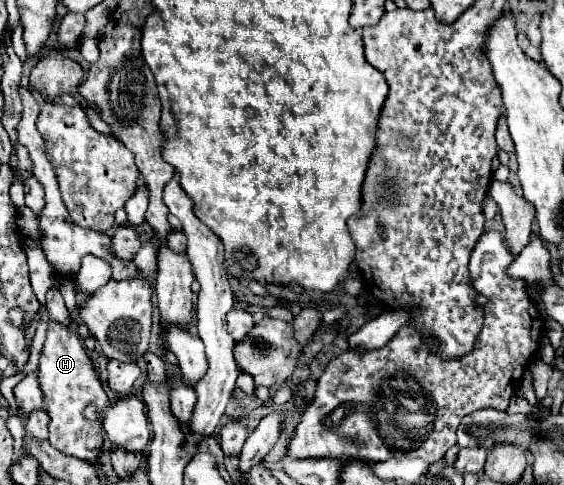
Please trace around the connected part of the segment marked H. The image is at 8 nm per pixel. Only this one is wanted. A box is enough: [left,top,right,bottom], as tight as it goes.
[39,323,111,463]

